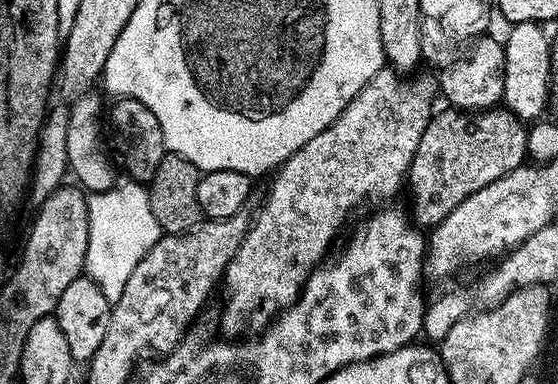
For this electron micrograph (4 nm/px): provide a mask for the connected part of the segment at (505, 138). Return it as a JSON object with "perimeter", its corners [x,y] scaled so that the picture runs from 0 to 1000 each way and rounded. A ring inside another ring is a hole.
{"perimeter":[[[887,276],[860,292],[799,289],[806,292],[772,299],[735,424],[731,490],[735,479],[735,510],[742,518],[738,563],[751,586],[789,581],[832,516],[853,505],[853,495],[867,495],[875,474],[889,474],[889,464],[903,464],[903,453],[937,435],[946,406],[944,326],[905,279]]]}

